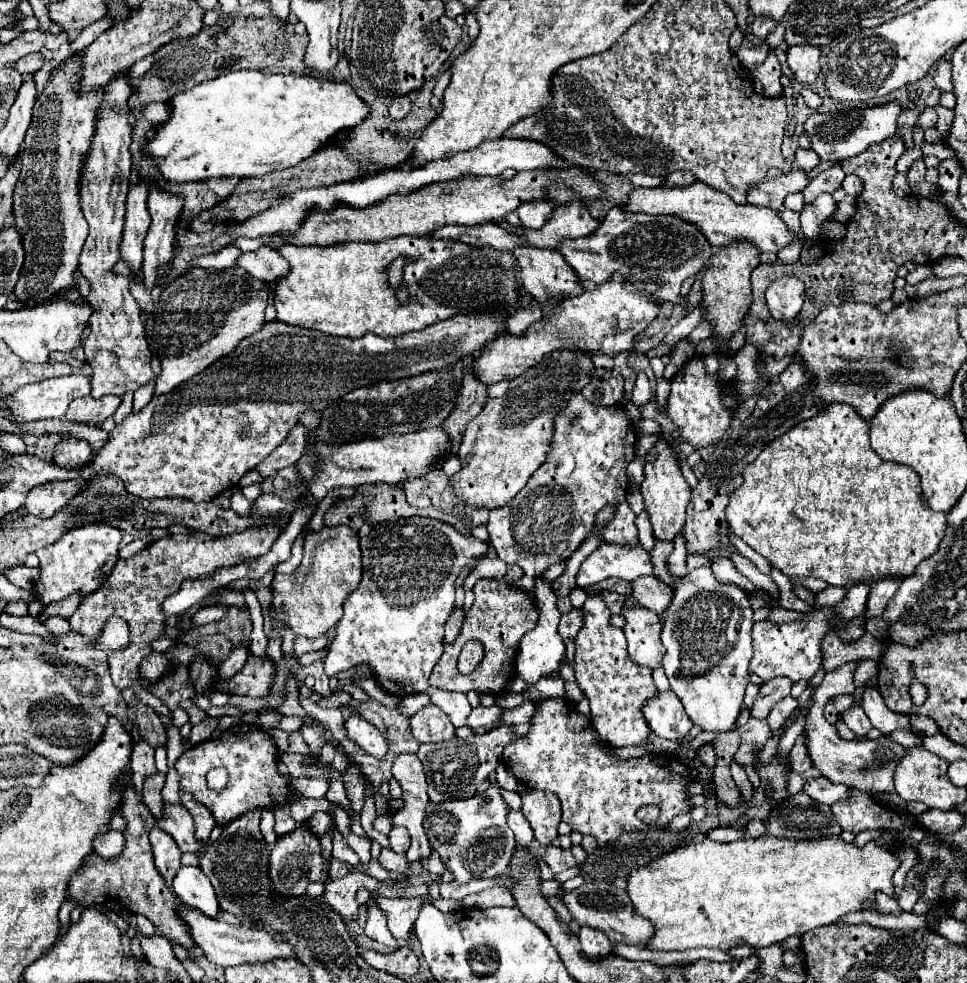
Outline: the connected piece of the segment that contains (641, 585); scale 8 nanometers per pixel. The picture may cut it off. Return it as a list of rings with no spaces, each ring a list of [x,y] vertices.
[[[640,577],[632,581],[632,593],[628,599],[634,607],[644,607],[662,615],[670,605],[672,587],[654,577]]]

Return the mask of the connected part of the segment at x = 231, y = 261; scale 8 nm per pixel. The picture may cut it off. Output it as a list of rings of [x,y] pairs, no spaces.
[[[230,245],[214,255],[204,255],[204,257],[198,257],[194,259],[194,267],[210,267],[210,269],[226,269],[226,267],[234,267],[236,265],[236,259],[240,257],[240,249],[236,245]]]

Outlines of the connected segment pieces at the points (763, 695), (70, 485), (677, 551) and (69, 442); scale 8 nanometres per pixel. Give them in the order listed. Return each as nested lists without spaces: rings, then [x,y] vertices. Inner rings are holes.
[[[776,677],[772,681],[762,683],[760,693],[758,693],[754,707],[752,707],[752,717],[754,719],[766,719],[770,709],[774,707],[774,703],[788,697],[790,689],[792,689],[792,681],[786,679],[786,677]]]
[[[58,481],[58,483],[38,485],[28,493],[24,507],[32,515],[40,519],[48,519],[60,509],[64,509],[64,505],[68,505],[68,501],[76,497],[80,489],[82,485],[78,481]]]
[[[682,535],[674,539],[674,551],[668,557],[668,575],[670,577],[684,577],[686,575],[686,541]]]
[[[64,437],[54,449],[54,463],[70,469],[76,469],[76,465],[78,467],[86,465],[90,457],[92,457],[92,449],[88,441],[76,437]]]

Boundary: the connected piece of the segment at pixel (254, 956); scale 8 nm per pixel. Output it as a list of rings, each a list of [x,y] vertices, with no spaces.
[[[184,903],[178,905],[178,915],[188,925],[188,929],[190,929],[188,933],[192,937],[194,945],[200,947],[204,951],[204,957],[208,961],[212,961],[214,965],[232,967],[232,965],[240,965],[240,963],[264,963],[264,961],[294,957],[294,949],[290,943],[274,941],[272,935],[264,929],[246,927],[246,925],[228,925],[228,923],[212,919],[212,917],[200,913],[198,909],[192,909]]]

